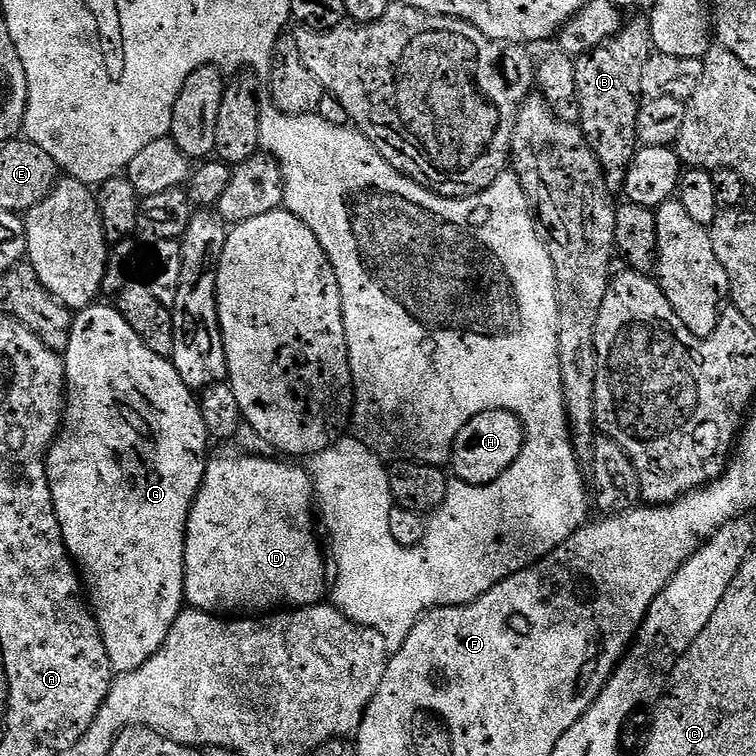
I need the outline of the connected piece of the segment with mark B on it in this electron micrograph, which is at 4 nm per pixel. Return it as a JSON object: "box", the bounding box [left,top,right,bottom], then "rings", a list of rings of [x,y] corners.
{"box":[575,23,650,173],"rings":[[[625,23],[614,36],[600,43],[597,48],[589,48],[583,56],[575,57],[576,69],[576,101],[580,107],[578,127],[584,133],[584,139],[594,150],[598,150],[598,159],[603,171],[619,173],[626,164],[626,154],[620,149],[620,140],[616,136],[608,136],[611,132],[624,132],[633,127],[634,105],[638,92],[638,73],[644,60],[650,55],[650,37],[645,25]]]}

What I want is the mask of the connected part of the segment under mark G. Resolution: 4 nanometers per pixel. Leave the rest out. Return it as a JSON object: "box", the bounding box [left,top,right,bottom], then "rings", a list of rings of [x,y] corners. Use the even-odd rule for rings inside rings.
{"box":[46,303,210,673],"rings":[[[93,303],[91,308],[81,308],[75,313],[68,344],[62,350],[64,361],[64,382],[66,399],[62,413],[62,423],[56,439],[48,450],[46,467],[48,489],[52,495],[54,514],[60,523],[60,536],[73,564],[76,565],[86,589],[87,599],[94,609],[96,625],[100,627],[100,637],[106,646],[108,660],[117,673],[133,672],[138,666],[148,664],[164,644],[174,622],[179,618],[184,599],[184,528],[188,524],[188,511],[192,499],[196,497],[204,477],[204,464],[198,460],[204,445],[210,442],[208,431],[200,423],[199,405],[194,399],[169,357],[156,355],[140,340],[138,334],[127,324],[126,318],[117,307]]]}

